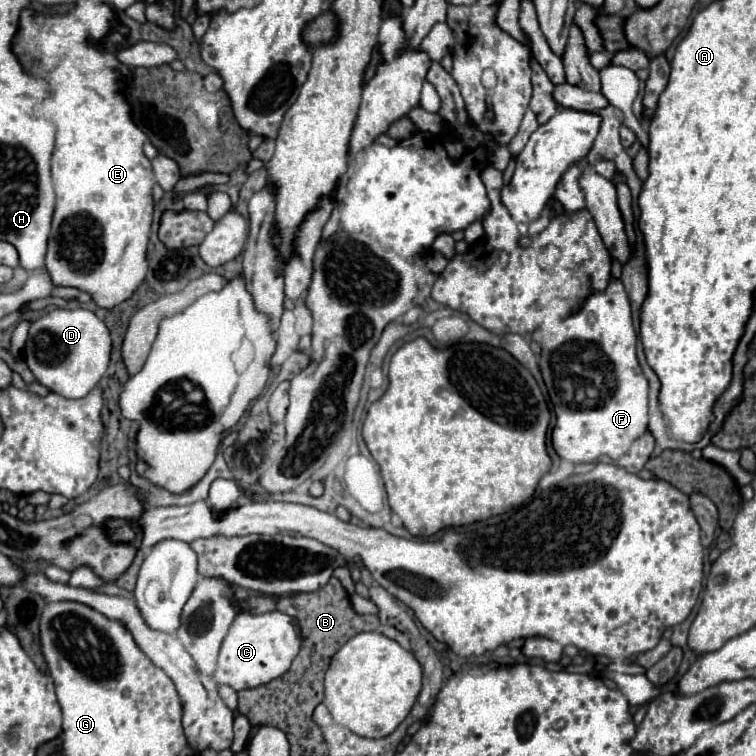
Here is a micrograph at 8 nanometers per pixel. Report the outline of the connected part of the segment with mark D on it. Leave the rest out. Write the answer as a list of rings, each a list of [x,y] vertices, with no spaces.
[[[56,308],[32,322],[22,356],[34,378],[50,392],[64,398],[82,398],[106,374],[110,348],[110,332],[94,312],[84,308]]]

